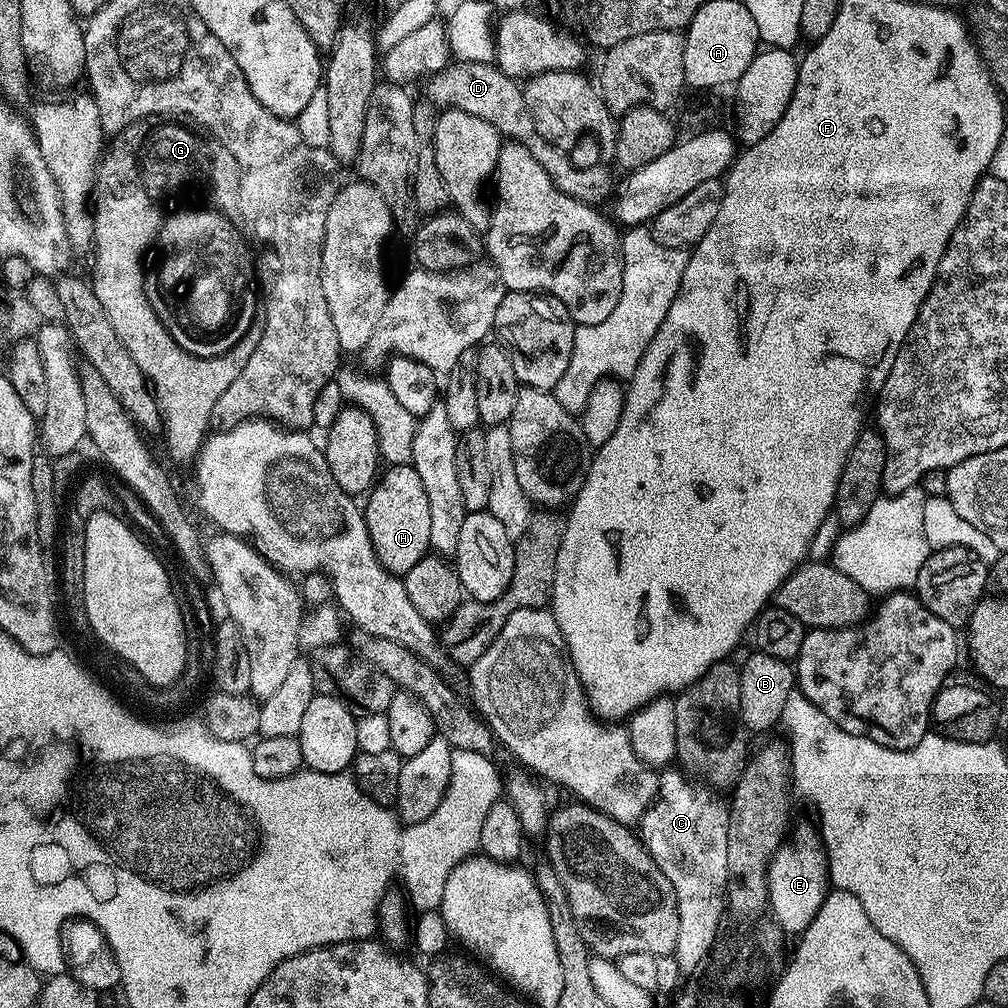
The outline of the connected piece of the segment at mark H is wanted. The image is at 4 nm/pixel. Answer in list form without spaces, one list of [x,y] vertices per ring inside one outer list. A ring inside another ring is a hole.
[[[394,464],[383,469],[382,475],[373,483],[362,511],[368,527],[368,537],[372,539],[374,554],[378,562],[387,572],[403,574],[418,566],[418,562],[430,552],[430,501],[426,499],[426,489],[422,487],[422,478],[418,478],[418,470],[409,464]]]

